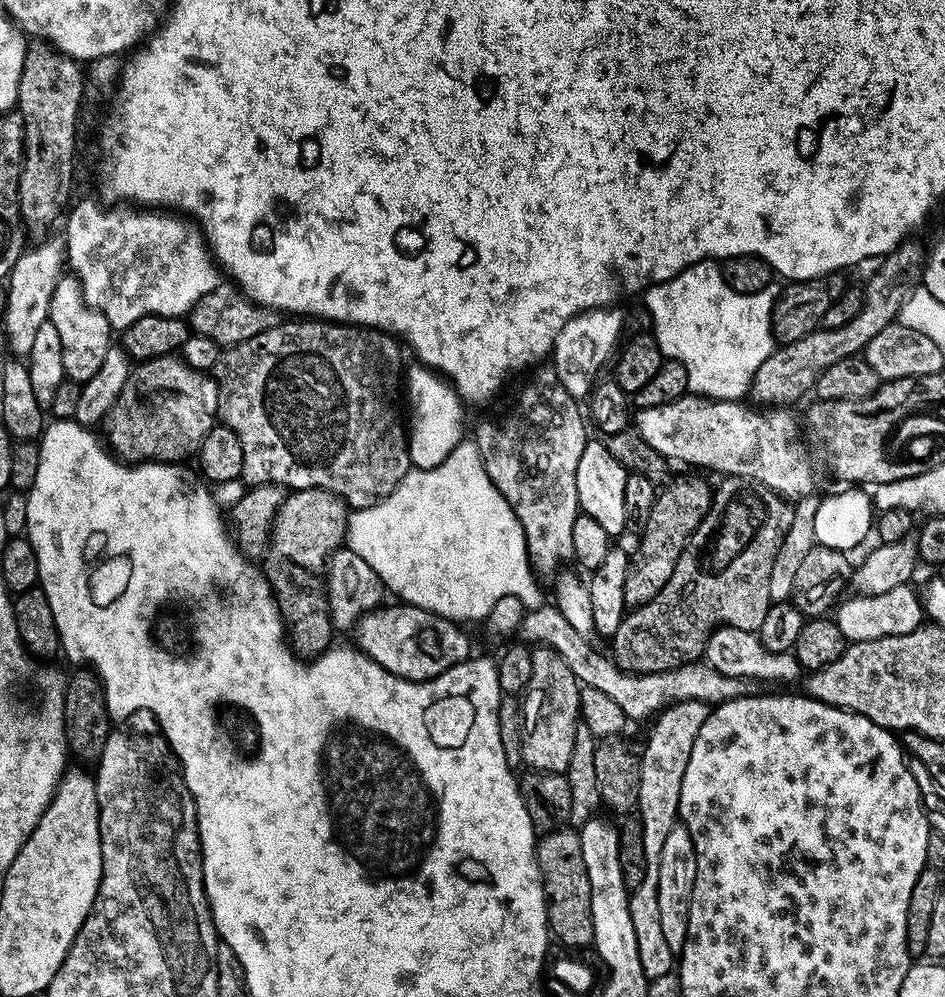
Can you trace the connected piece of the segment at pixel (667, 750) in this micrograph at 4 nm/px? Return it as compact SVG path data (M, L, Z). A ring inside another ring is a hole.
M683 700L669 704L653 721L654 726L641 751L639 788L636 812L643 826L643 845L646 851L646 875L642 882L631 889L628 897L630 922L634 922L634 938L638 940L638 962L642 964L644 975L649 981L669 975L674 968L674 954L662 934L658 915L658 863L662 845L670 830L678 822L681 780L686 770L686 762L693 750L694 740L702 722L711 712L711 707L701 700Z

